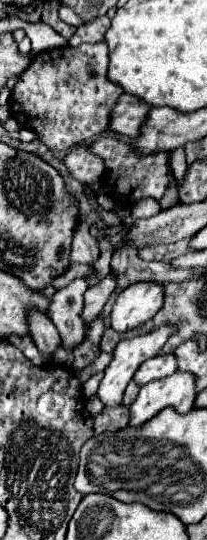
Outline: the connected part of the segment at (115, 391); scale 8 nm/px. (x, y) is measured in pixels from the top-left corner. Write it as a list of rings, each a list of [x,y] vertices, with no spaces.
[[[159,327],[147,335],[125,339],[117,345],[113,353],[113,361],[105,369],[105,375],[97,389],[97,397],[105,407],[115,407],[121,403],[123,391],[127,383],[133,379],[139,365],[149,357],[155,357],[169,335],[171,335],[171,327]]]

